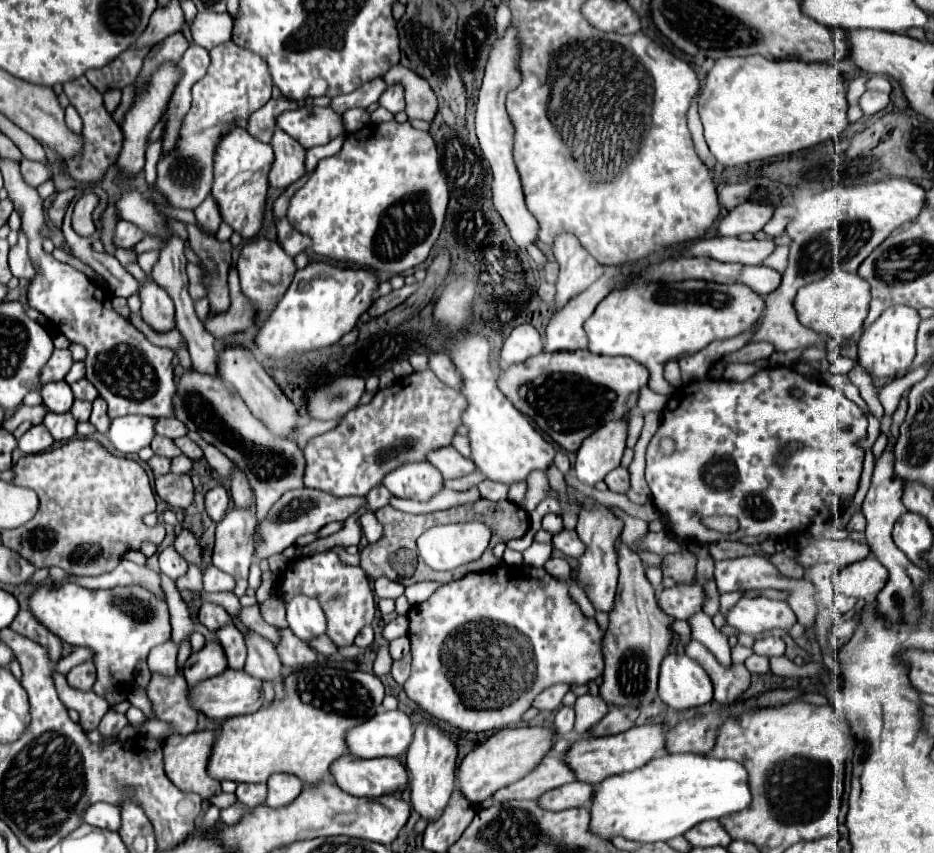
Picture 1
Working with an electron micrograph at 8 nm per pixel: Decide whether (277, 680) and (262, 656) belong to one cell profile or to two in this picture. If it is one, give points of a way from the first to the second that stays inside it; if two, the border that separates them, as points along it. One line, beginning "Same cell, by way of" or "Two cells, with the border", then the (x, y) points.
Same cell, by way of (268, 667)

